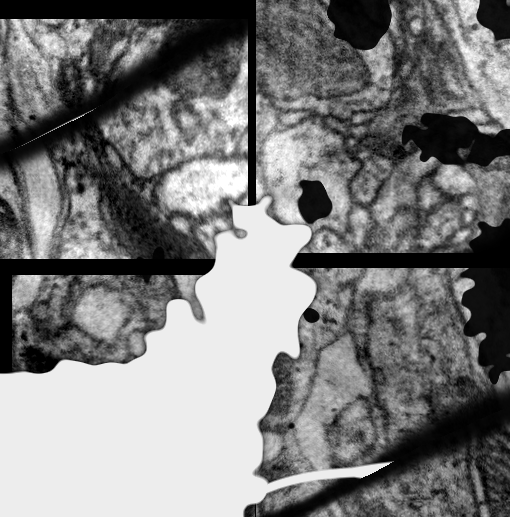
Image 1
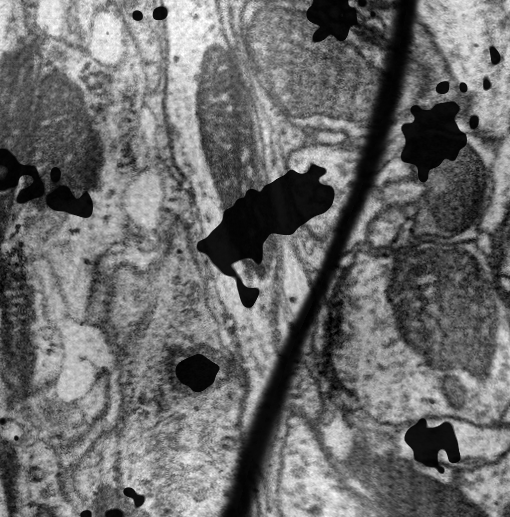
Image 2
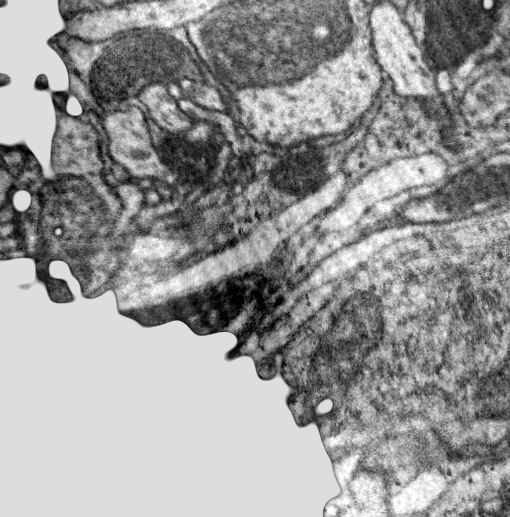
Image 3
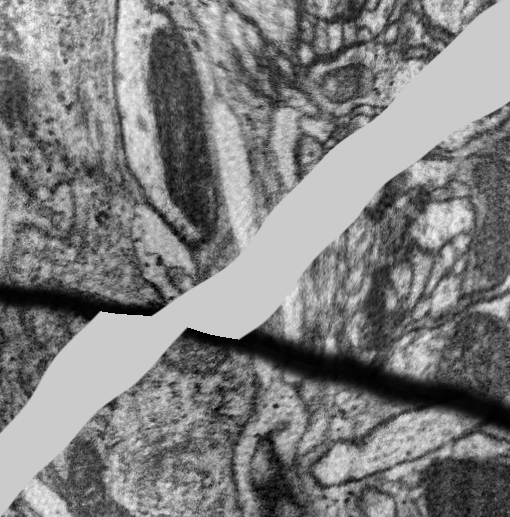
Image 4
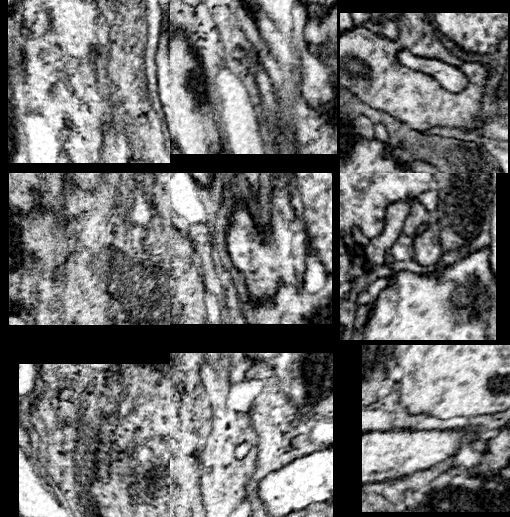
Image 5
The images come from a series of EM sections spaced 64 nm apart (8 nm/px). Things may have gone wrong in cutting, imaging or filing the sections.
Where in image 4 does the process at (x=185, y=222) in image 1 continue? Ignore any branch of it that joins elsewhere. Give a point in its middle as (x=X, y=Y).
(x=476, y=446)

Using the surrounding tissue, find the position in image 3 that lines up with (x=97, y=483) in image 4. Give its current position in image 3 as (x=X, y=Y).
(x=501, y=384)

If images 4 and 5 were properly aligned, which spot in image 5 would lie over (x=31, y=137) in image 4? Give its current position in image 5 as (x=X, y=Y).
(x=78, y=137)

